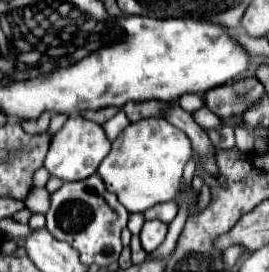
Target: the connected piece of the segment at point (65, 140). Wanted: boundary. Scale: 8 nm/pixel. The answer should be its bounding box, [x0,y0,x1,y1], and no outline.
[45,115,111,181]

